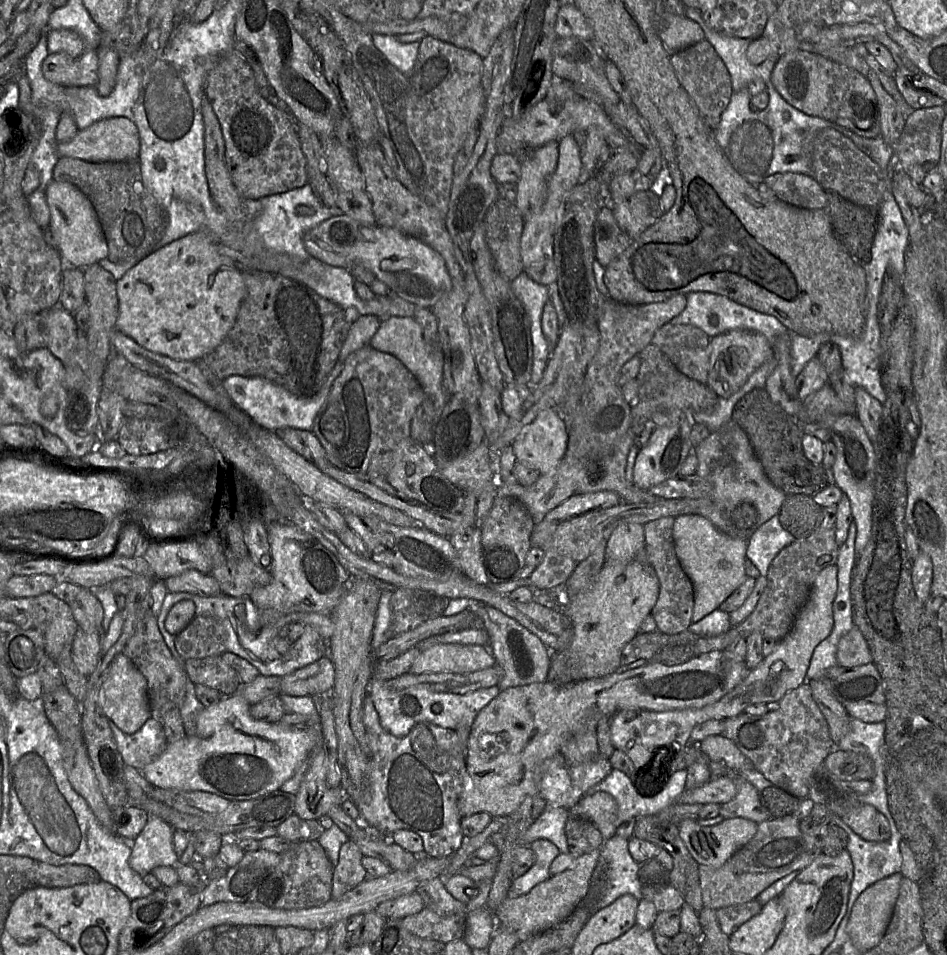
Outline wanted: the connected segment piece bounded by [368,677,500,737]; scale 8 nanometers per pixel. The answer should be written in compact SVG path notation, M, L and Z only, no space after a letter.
M371 679L368 695L374 702L382 727L396 737L406 736L419 722L428 722L443 728L456 730L461 726L471 727L477 714L500 692L499 687L481 688L464 694L435 692L423 686L411 686L401 690L387 687L386 680Z

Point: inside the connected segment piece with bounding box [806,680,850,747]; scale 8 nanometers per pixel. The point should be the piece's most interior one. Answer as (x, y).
(834, 712)

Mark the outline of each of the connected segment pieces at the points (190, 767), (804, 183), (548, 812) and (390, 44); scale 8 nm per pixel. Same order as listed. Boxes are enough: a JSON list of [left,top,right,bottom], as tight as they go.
[[141,693,321,800],[763,173,827,210],[520,804,571,853],[371,34,419,72]]

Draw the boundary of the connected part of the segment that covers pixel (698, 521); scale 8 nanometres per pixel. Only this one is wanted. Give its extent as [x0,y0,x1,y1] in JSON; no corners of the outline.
[672,514,747,622]

